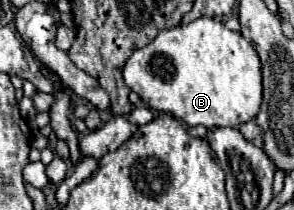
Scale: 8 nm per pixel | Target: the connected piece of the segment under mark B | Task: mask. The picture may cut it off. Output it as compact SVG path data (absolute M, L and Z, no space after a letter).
M197 18L189 24L163 30L145 48L135 50L123 68L125 84L141 96L153 112L165 112L187 126L229 126L239 128L257 116L261 104L261 62L253 46L239 34L229 30L221 18Z

